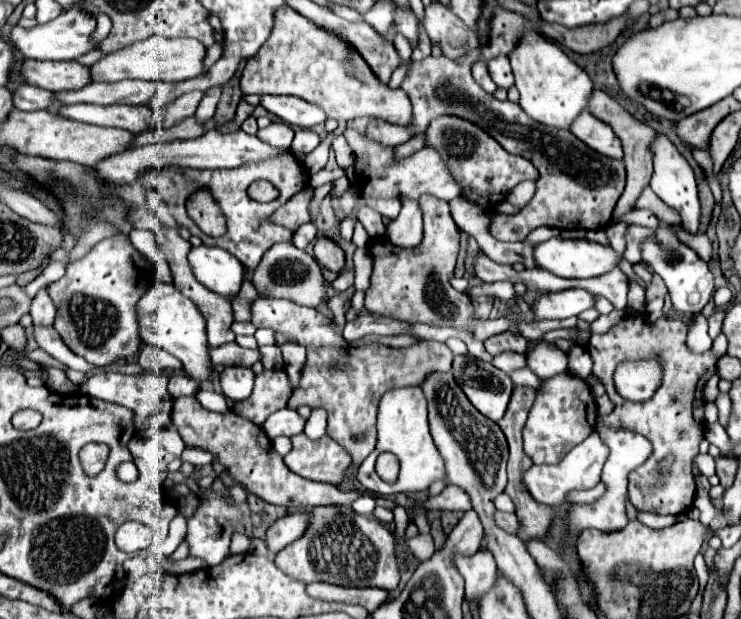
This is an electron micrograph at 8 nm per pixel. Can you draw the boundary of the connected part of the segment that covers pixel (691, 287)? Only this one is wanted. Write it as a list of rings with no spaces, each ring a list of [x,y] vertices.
[[[659,224],[653,230],[653,236],[641,242],[641,262],[653,272],[663,278],[663,282],[669,288],[669,296],[673,300],[673,306],[677,312],[695,316],[701,312],[701,308],[709,302],[713,296],[713,274],[707,268],[707,262],[703,262],[695,250],[691,250],[687,244],[683,244],[675,230],[669,224]]]

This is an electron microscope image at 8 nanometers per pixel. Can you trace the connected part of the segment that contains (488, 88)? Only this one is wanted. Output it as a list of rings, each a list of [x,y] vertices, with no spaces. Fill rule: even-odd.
[[[483,60],[475,62],[475,66],[473,66],[473,78],[475,78],[475,82],[477,82],[487,94],[493,94],[493,92],[497,90],[497,86],[495,86],[495,82],[491,80],[491,76],[489,76],[487,66],[485,66]]]

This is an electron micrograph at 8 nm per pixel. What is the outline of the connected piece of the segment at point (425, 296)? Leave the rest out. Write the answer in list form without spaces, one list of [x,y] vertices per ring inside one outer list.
[[[421,196],[419,206],[423,212],[423,240],[415,248],[401,248],[391,244],[387,238],[375,238],[367,244],[367,252],[373,260],[371,288],[365,294],[365,310],[379,316],[391,316],[409,324],[425,322],[439,326],[467,328],[479,340],[487,340],[505,332],[513,322],[507,318],[497,320],[475,320],[473,306],[467,294],[457,292],[451,286],[451,276],[459,252],[459,228],[455,226],[449,204],[433,198]]]

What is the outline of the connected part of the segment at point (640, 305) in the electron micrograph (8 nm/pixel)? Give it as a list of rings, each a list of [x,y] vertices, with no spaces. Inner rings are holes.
[[[631,280],[631,290],[629,290],[629,304],[627,304],[627,314],[641,314],[645,312],[645,290],[641,284]]]

